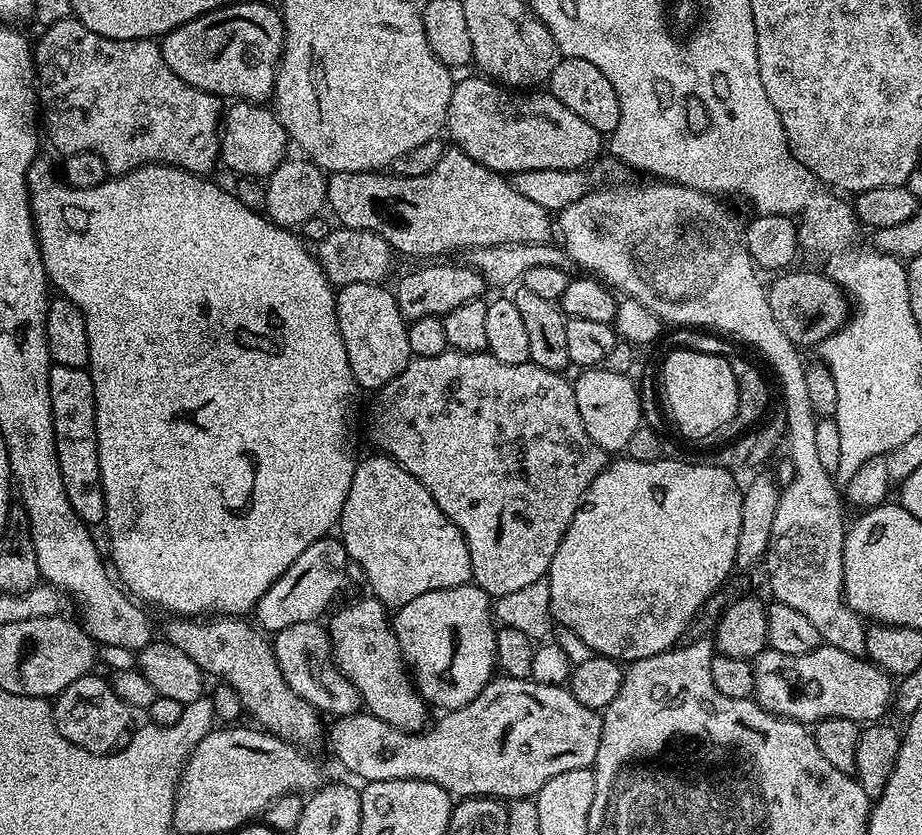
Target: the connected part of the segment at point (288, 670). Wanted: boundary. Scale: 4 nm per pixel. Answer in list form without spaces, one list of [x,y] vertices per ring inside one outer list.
[[[294,622],[294,626],[286,626],[286,630],[275,633],[270,643],[272,653],[278,662],[278,670],[282,670],[284,681],[303,700],[315,706],[316,711],[329,717],[339,718],[361,711],[362,701],[354,682],[340,673],[332,651],[332,637],[323,623]]]

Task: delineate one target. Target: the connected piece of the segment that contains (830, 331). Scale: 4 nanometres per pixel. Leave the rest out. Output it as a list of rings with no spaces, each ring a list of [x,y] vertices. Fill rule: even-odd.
[[[785,270],[775,277],[766,291],[770,302],[770,311],[773,312],[778,326],[786,333],[786,338],[797,346],[812,344],[818,346],[828,336],[833,336],[848,322],[850,315],[850,301],[840,285],[825,276],[823,271],[796,272]]]

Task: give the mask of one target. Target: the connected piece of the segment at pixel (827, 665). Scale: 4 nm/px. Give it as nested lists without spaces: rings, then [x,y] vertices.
[[[824,644],[810,650],[810,654],[782,654],[765,650],[752,664],[756,690],[754,699],[767,712],[797,720],[805,726],[817,720],[846,718],[861,726],[880,722],[894,704],[894,680],[878,665],[864,656],[846,654],[834,646]]]

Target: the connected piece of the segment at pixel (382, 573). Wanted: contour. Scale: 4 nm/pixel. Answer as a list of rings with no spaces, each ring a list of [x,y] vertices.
[[[375,455],[357,463],[354,482],[350,482],[350,494],[346,494],[338,525],[338,538],[344,543],[349,561],[364,571],[364,576],[372,587],[371,595],[383,602],[385,608],[395,610],[418,598],[418,594],[469,583],[472,580],[470,550],[458,526],[454,526],[454,522],[450,522],[446,514],[442,514],[438,502],[434,502],[434,498],[426,490],[426,486],[418,482],[418,478],[410,475],[391,456]]]

